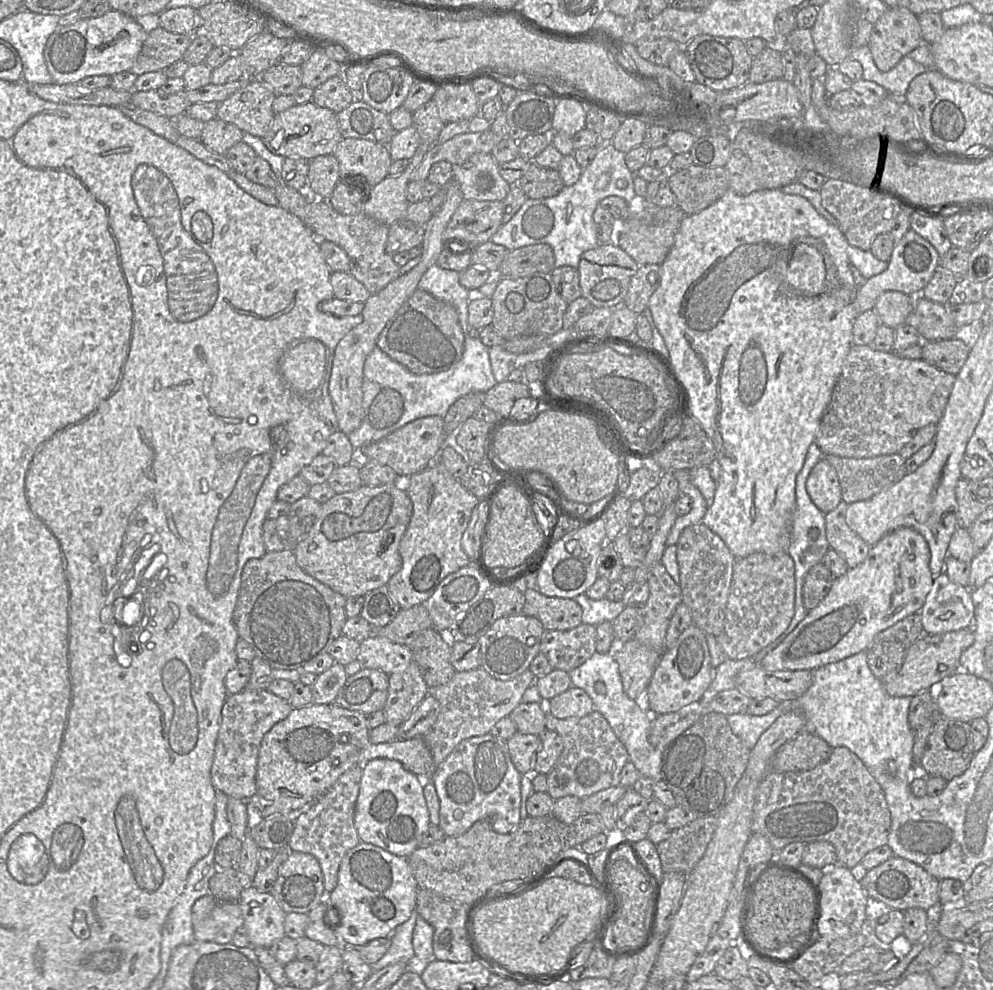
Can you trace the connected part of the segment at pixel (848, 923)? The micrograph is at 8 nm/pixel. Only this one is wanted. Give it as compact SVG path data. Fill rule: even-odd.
M837 864L831 872L823 874L819 883L820 916L818 936L822 939L841 939L860 933L866 920L868 897L865 889L854 878L849 868Z

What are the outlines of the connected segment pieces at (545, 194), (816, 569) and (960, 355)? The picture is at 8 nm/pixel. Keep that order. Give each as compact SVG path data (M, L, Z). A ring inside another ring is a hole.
M534 162L517 181L527 198L542 199L557 195L565 186L558 170L540 167Z
M823 563L814 565L808 571L802 586L803 604L808 612L825 598L834 579L831 571Z
M961 339L923 341L922 360L956 376L969 356L971 348Z

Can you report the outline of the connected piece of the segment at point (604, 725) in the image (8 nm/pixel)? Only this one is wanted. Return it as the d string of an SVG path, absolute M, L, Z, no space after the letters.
M593 711L581 718L559 719L547 712L545 725L547 730L559 734L563 741L563 750L546 775L547 794L553 800L565 796L576 796L581 799L620 785L620 773L629 760L629 755L601 713Z

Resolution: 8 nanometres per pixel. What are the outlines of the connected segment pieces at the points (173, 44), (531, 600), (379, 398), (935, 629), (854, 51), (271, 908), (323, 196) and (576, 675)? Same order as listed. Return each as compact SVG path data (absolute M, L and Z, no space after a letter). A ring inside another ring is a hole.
M158 27L147 33L142 49L129 72L139 76L161 71L182 60L191 41L192 36L171 33Z
M537 588L524 592L522 613L537 618L545 630L569 630L582 623L582 607L574 599L549 597Z
M381 387L368 407L368 423L373 427L387 428L396 423L403 412L401 395L392 388Z
M943 572L934 577L919 612L925 634L937 635L972 628L975 609L970 590L953 583Z
M868 46L851 48L849 57L861 64L864 80L875 82L893 94L905 95L911 81L931 69L904 56L894 68L883 72L874 63Z
M245 885L237 901L242 910L243 926L253 947L268 948L285 936L286 912L273 895L261 892L252 885Z
M323 155L309 160L307 193L316 200L328 200L336 184L341 180L339 163L331 155Z
M613 651L595 652L584 663L568 673L571 678L571 685L583 689L589 696L592 696L592 692L596 692L594 683L602 681L606 686L606 691L612 698L618 686L617 681L619 681L617 668L619 670Z

